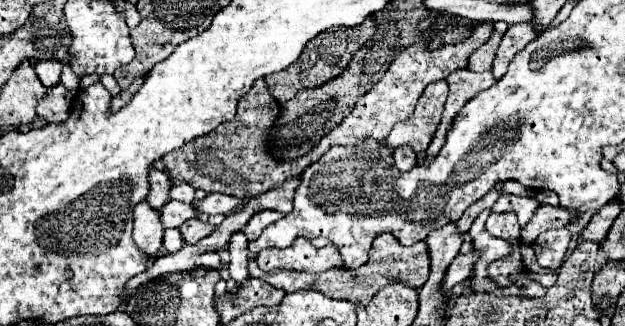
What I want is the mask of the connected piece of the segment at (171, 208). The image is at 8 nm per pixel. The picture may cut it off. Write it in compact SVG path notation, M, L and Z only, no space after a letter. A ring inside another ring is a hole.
M168 201L162 209L160 209L160 223L170 229L170 227L180 227L184 221L196 217L196 211L192 209L192 205L180 203L180 201Z

